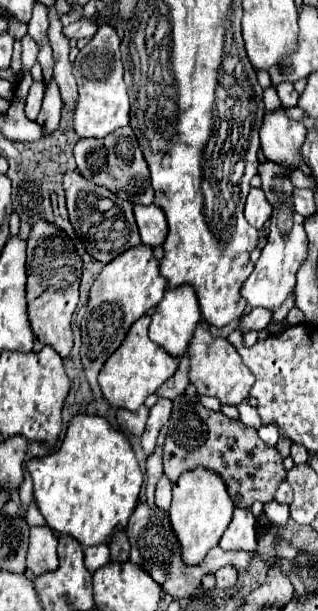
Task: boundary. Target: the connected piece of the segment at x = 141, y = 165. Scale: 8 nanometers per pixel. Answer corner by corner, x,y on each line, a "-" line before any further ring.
130,126
108,134
108,138
104,140
96,140
96,138
78,140
78,144
74,146
74,158
78,164
78,172
86,180
92,180
94,184
108,188
120,200
128,200
132,204
144,204
144,206
154,202
154,188
150,184
150,168
148,168
148,162
144,160
140,144

